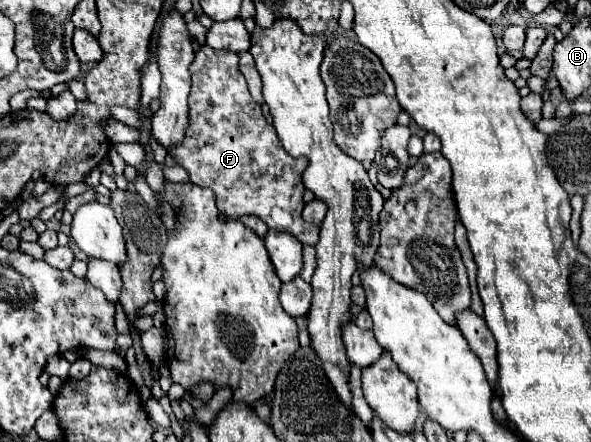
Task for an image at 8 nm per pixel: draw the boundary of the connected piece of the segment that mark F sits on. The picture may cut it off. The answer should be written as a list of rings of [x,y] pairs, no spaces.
[[[203,45],[195,51],[195,59],[189,65],[189,73],[193,79],[189,93],[189,127],[185,129],[181,145],[177,147],[171,145],[167,153],[175,159],[177,165],[187,169],[191,183],[215,191],[221,213],[235,219],[239,219],[241,215],[257,215],[267,227],[287,231],[303,245],[315,245],[319,237],[319,227],[303,221],[301,217],[301,211],[305,207],[303,203],[305,187],[301,175],[307,167],[307,159],[305,157],[295,159],[283,149],[275,127],[267,123],[259,103],[255,103],[247,93],[247,83],[243,81],[237,63],[239,57],[233,51],[213,49],[209,45]]]

